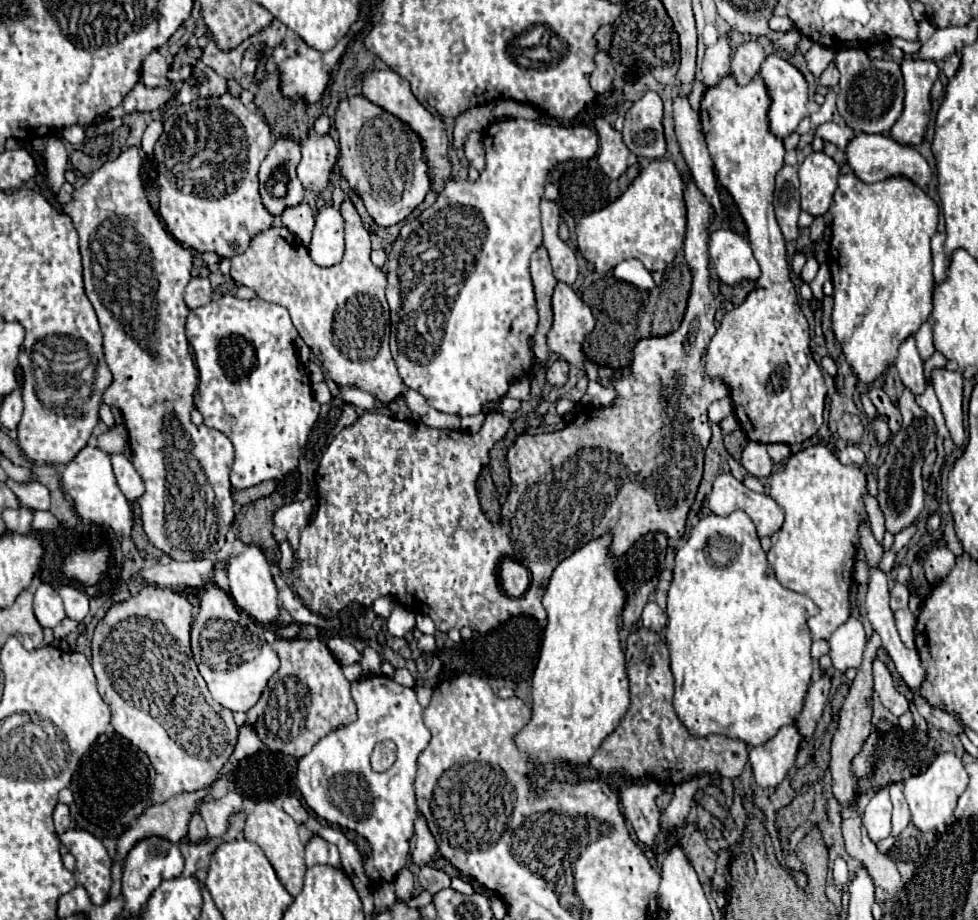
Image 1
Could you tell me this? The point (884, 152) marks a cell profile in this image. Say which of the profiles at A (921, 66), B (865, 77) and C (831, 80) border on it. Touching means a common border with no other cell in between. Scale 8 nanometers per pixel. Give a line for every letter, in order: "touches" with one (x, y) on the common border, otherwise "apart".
A: touches (899, 141)
B: touches (872, 133)
C: apart

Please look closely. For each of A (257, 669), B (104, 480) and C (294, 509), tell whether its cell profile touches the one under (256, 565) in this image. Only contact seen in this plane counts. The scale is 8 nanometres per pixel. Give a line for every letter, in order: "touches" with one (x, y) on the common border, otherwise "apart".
A: touches (246, 613)
B: apart
C: apart

